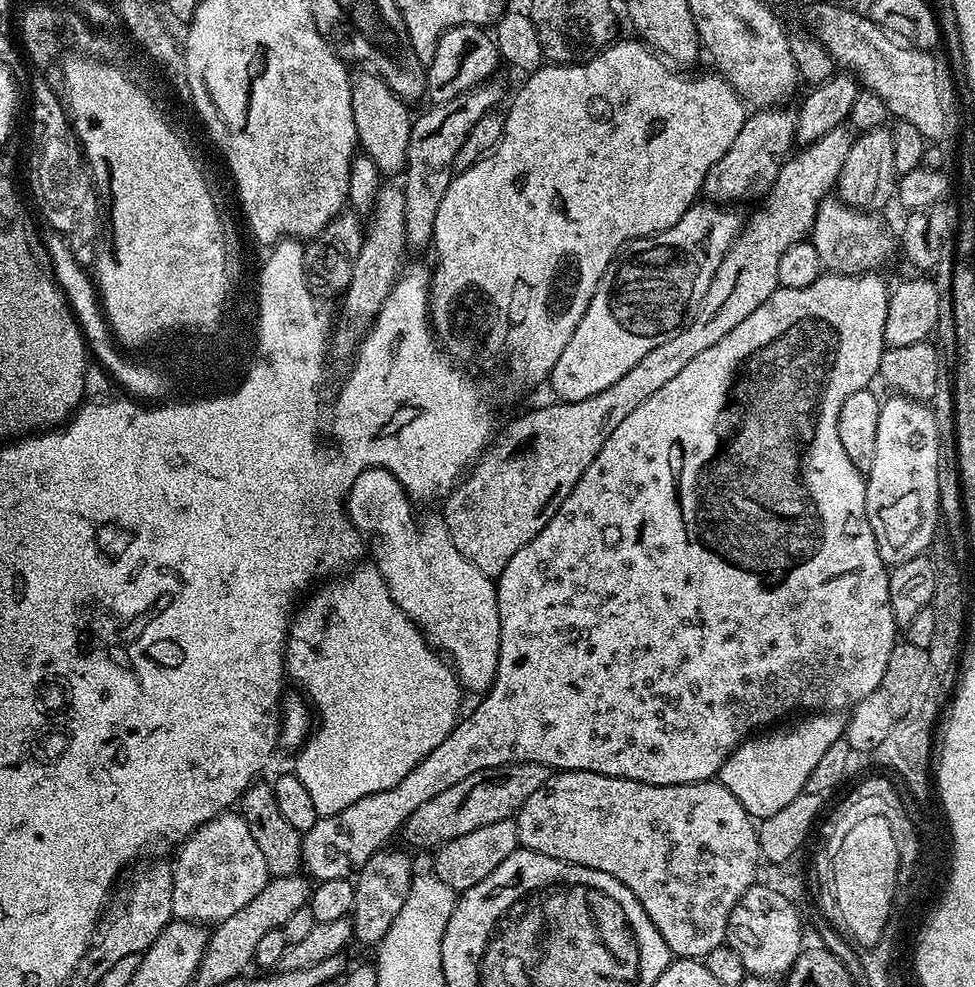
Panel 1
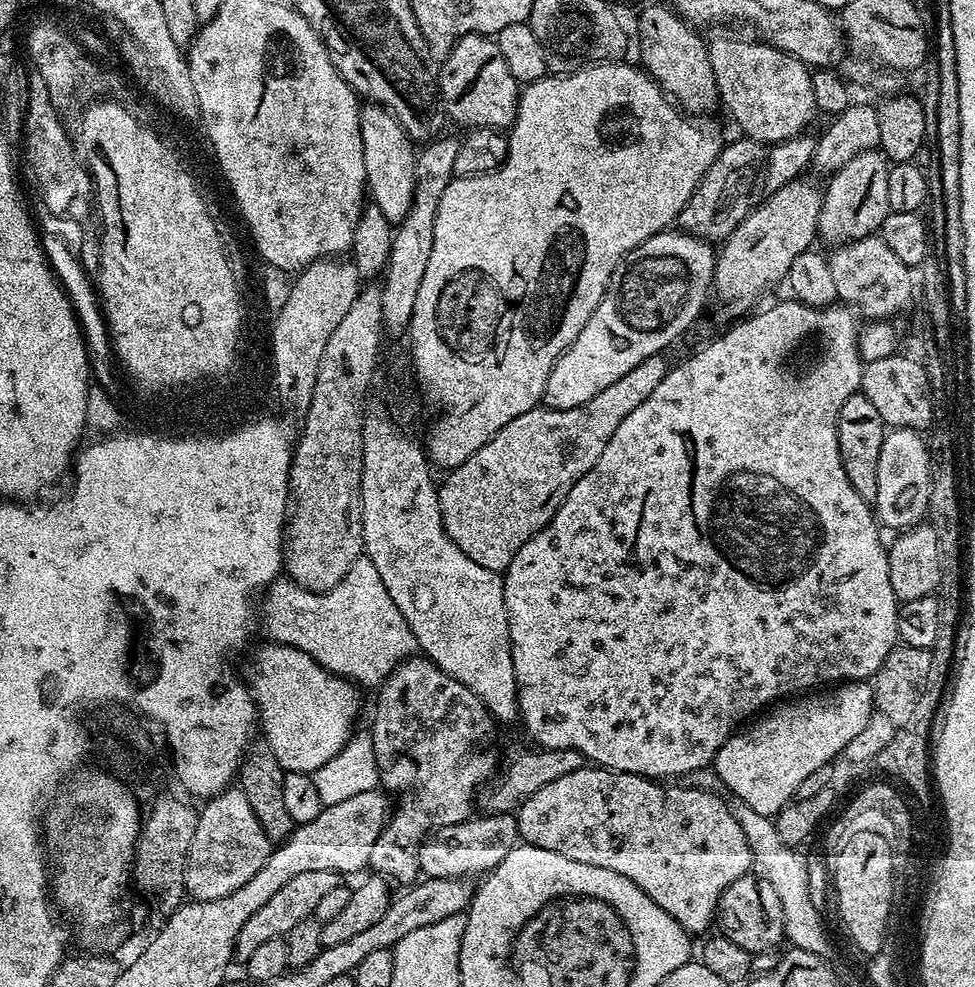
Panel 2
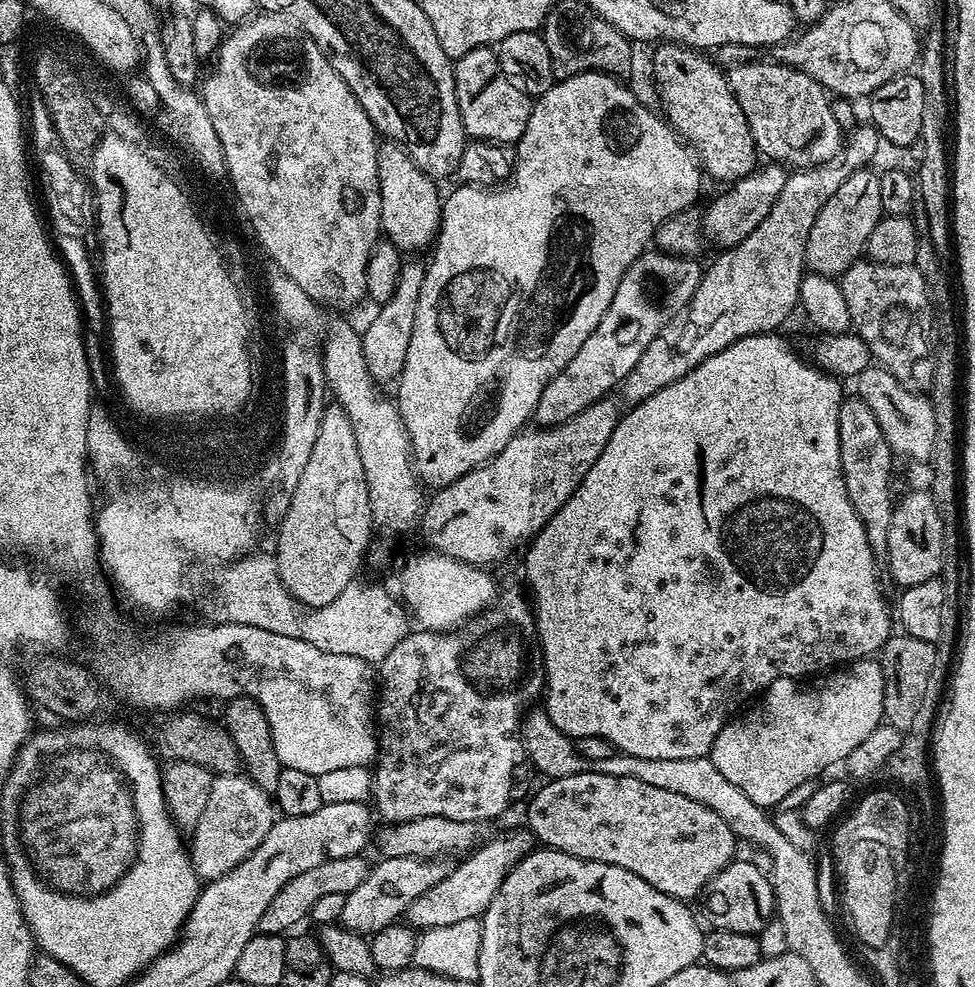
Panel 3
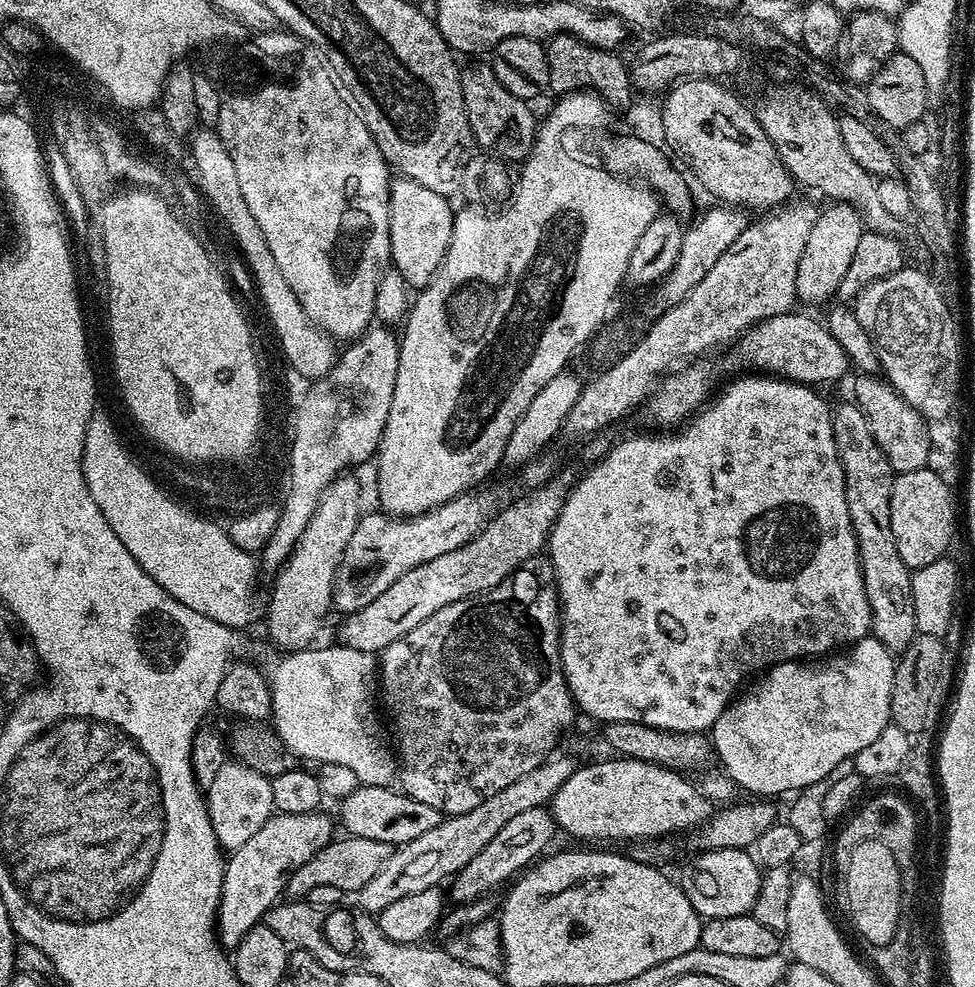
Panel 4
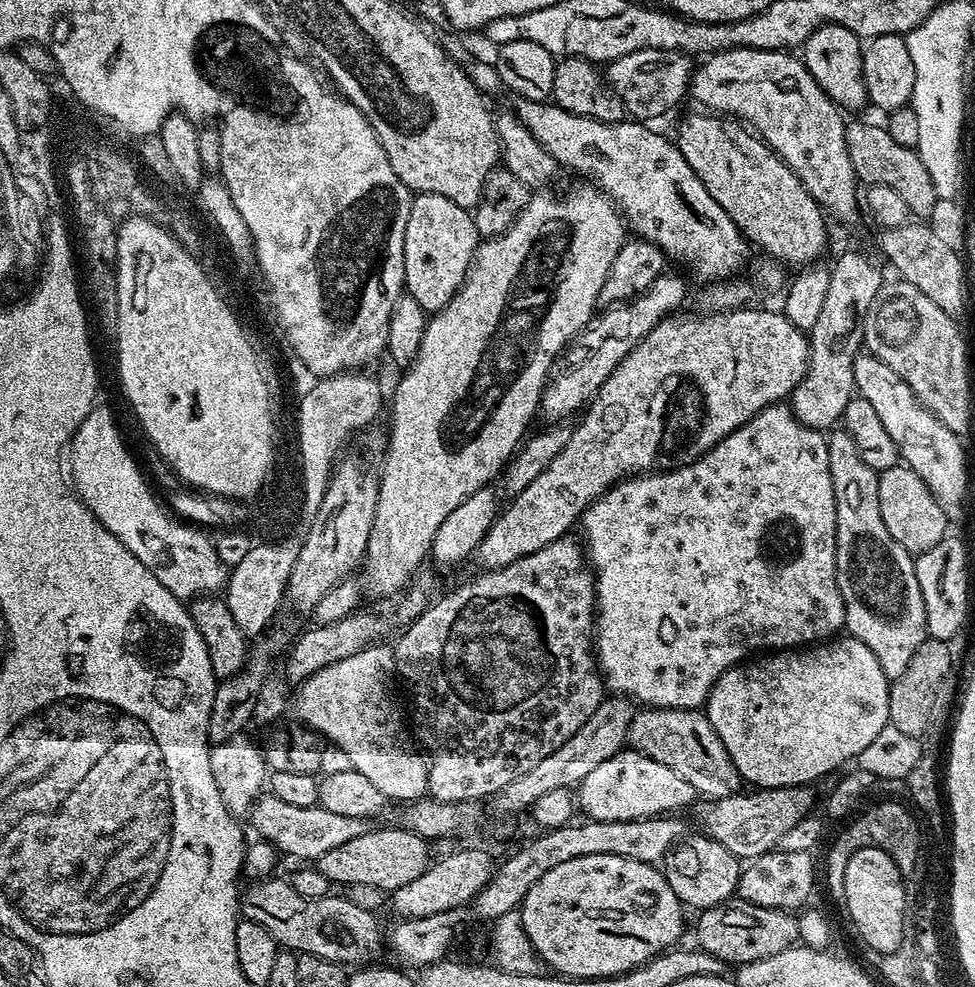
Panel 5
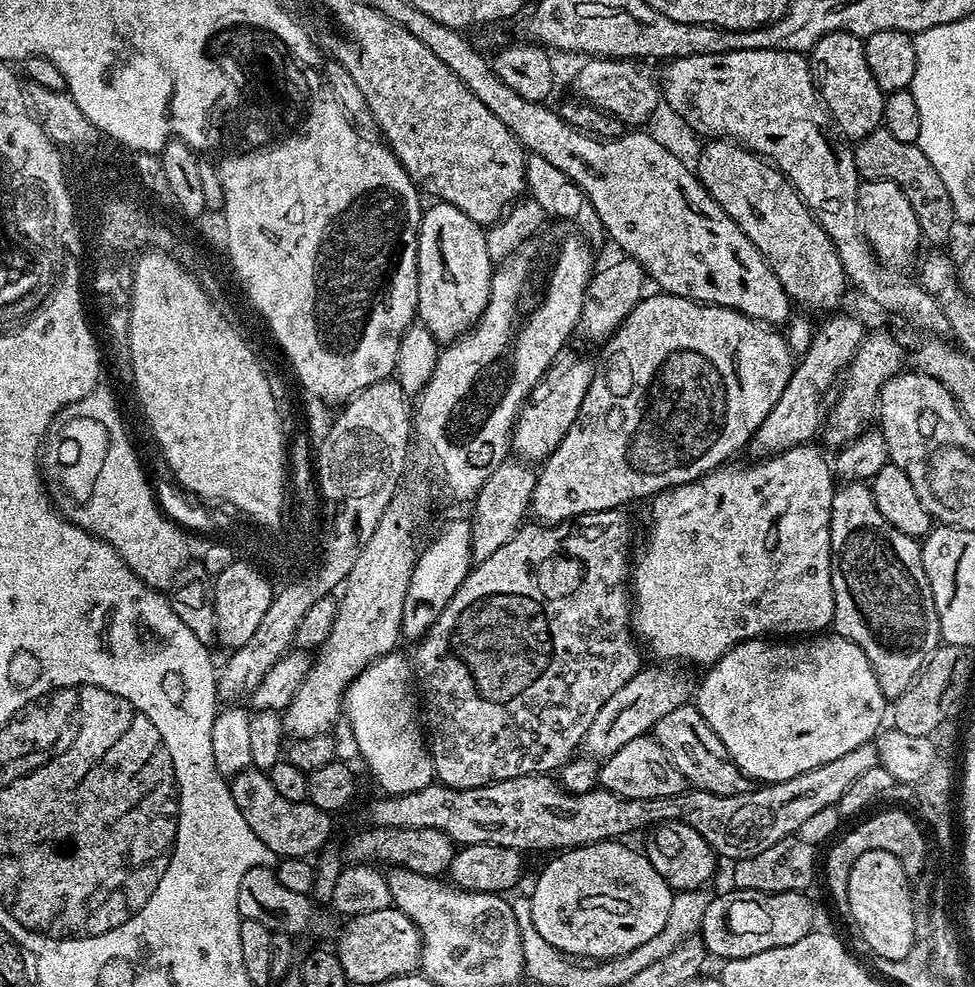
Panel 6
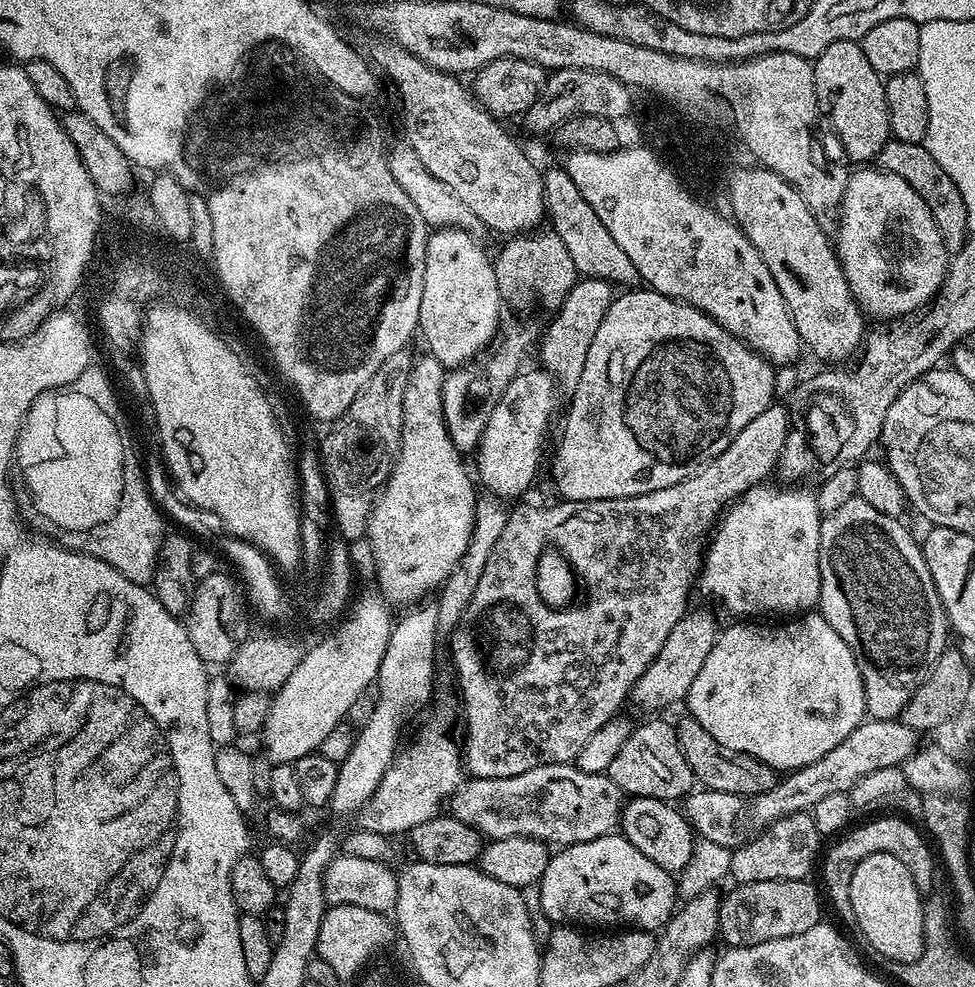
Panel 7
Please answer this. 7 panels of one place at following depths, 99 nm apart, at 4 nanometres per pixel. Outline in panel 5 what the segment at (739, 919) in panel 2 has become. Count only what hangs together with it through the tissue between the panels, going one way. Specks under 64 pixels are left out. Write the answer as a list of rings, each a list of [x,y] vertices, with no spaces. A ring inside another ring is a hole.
[[[703,834],[694,836],[687,842],[677,844],[664,857],[662,871],[670,882],[670,890],[674,890],[681,904],[689,909],[703,910],[723,904],[725,900],[733,899],[737,895],[742,861],[739,856],[730,854],[730,850],[722,846],[722,842],[711,840]]]

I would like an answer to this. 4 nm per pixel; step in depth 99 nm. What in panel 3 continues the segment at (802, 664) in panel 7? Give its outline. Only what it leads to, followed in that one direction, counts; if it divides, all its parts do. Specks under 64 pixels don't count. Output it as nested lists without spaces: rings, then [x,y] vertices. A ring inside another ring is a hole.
[[[865,658],[863,660],[853,660],[851,664],[841,667],[839,670],[832,670],[823,677],[824,680],[819,684],[816,678],[797,678],[794,676],[779,676],[777,680],[764,689],[761,702],[757,708],[749,707],[748,713],[737,715],[728,721],[726,726],[722,726],[722,730],[718,730],[718,738],[714,738],[714,746],[710,753],[710,758],[714,762],[714,766],[718,766],[718,771],[728,779],[734,782],[734,786],[738,786],[738,790],[742,790],[742,794],[746,794],[746,798],[750,798],[750,802],[754,802],[759,808],[765,810],[775,809],[778,802],[782,802],[785,794],[790,794],[790,790],[802,786],[802,782],[810,782],[811,780],[823,777],[831,764],[847,761],[850,750],[854,750],[854,746],[858,746],[858,742],[866,739],[866,734],[870,734],[870,730],[874,730],[884,720],[884,669],[880,667],[880,661],[876,658]]]

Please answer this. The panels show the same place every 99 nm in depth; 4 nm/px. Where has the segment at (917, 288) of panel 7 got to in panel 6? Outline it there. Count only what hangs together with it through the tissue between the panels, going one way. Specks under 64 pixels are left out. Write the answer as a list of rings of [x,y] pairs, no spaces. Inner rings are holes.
[[[864,180],[856,193],[864,237],[877,260],[888,264],[904,264],[922,244],[918,214],[906,194],[892,180]]]

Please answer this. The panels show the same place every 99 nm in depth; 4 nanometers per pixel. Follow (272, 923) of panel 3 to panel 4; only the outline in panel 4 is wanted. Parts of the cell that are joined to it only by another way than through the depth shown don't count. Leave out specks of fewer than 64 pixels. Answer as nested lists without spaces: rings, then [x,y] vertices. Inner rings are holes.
[[[349,834],[342,836],[341,840],[340,837],[333,838],[327,846],[318,850],[310,859],[302,862],[302,866],[298,866],[298,870],[292,872],[286,889],[289,897],[307,897],[308,892],[314,890],[314,886],[338,886],[338,890],[342,890],[345,894],[356,894],[378,874],[394,851],[393,845],[386,842]]]

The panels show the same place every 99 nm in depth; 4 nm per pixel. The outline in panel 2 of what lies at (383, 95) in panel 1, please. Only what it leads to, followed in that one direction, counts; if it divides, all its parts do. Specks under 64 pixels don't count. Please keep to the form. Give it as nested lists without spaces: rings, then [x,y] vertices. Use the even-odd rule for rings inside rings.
[[[365,103],[360,110],[362,130],[362,159],[366,161],[366,185],[371,203],[386,214],[392,225],[408,217],[412,199],[416,197],[416,154],[417,145],[406,134],[404,127],[380,104]]]

